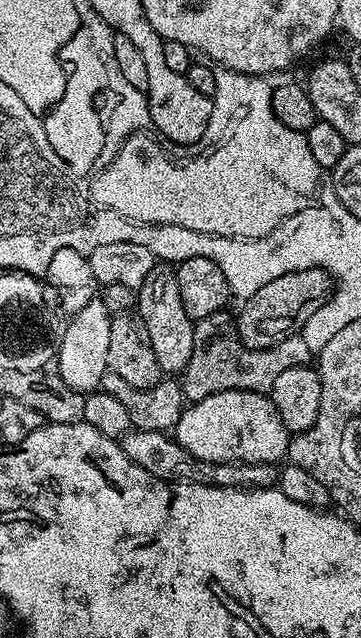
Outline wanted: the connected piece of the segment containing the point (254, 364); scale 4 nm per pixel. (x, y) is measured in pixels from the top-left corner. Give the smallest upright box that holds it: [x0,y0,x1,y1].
[178,312,314,403]

